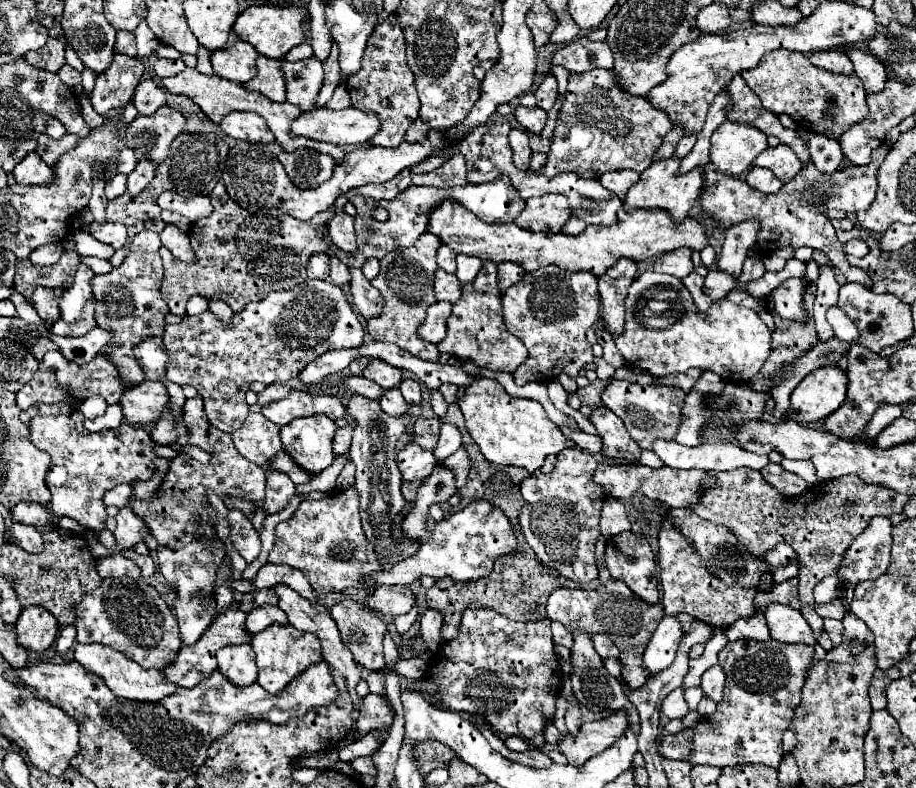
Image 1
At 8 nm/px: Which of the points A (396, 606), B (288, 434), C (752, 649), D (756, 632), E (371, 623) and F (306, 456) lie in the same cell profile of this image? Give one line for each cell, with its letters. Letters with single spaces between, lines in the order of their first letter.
A
B F
C
D
E

